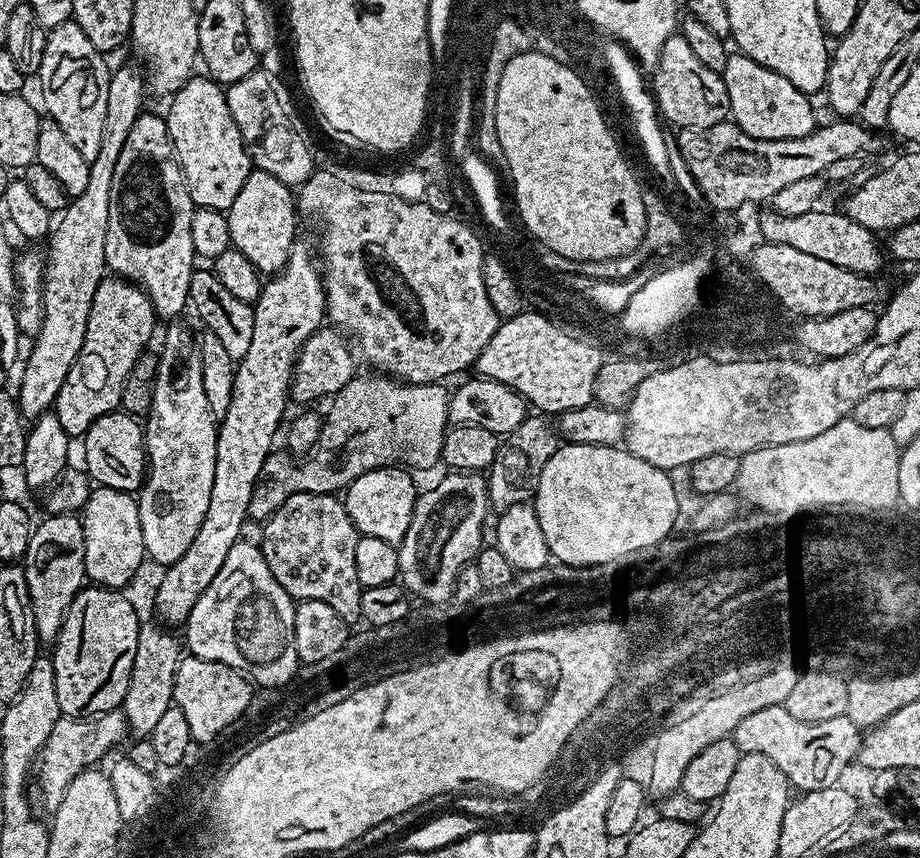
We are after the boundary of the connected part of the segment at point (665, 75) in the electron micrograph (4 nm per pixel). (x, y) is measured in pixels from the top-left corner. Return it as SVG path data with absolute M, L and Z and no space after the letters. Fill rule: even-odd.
M673 34L662 46L660 51L660 61L655 66L654 75L656 77L650 80L650 88L654 93L656 107L659 109L659 115L665 121L676 124L677 129L682 128L709 128L715 124L723 124L730 116L730 94L726 94L726 82L723 75L708 67L702 66L698 58L690 51L686 38L679 34Z

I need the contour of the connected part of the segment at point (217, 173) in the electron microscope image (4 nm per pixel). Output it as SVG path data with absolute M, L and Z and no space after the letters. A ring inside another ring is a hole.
M193 75L171 97L172 105L166 111L166 119L176 157L184 171L184 181L190 190L190 198L197 208L213 208L227 213L234 198L238 198L238 190L242 190L246 178L254 170L254 165L248 156L248 149L244 147L244 139L238 126L234 126L234 118L230 118L230 106L226 106L224 94L225 89L207 75Z

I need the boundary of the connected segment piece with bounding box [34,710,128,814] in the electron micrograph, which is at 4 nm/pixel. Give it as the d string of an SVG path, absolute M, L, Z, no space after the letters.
M123 711L104 712L101 716L77 718L63 714L54 722L54 730L50 730L50 738L42 746L38 759L34 764L34 796L44 803L48 814L55 814L62 798L66 798L66 790L80 772L87 772L96 764L123 736L128 732L128 720Z

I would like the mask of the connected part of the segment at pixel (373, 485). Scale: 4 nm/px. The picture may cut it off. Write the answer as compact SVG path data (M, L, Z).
M400 466L375 468L358 478L343 493L342 501L360 536L382 538L382 542L401 544L410 530L416 510L418 487L412 481L413 473Z

